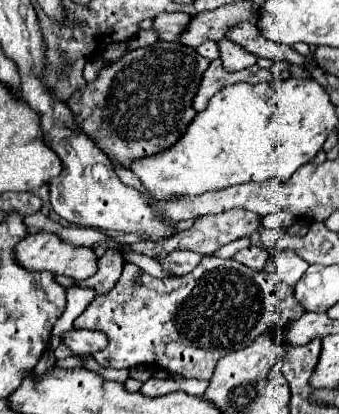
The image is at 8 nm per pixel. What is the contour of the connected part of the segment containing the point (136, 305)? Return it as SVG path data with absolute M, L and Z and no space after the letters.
M204 256L194 272L180 278L174 276L164 280L152 278L136 264L126 264L118 284L108 294L96 296L88 304L88 308L74 320L74 326L106 334L108 346L92 354L102 368L132 368L146 364L184 378L210 380L214 374L214 366L222 356L246 348L260 334L268 332L274 326L284 326L300 318L304 312L306 310L294 298L294 288L286 286L276 276L254 272L232 258L222 260L216 256Z

